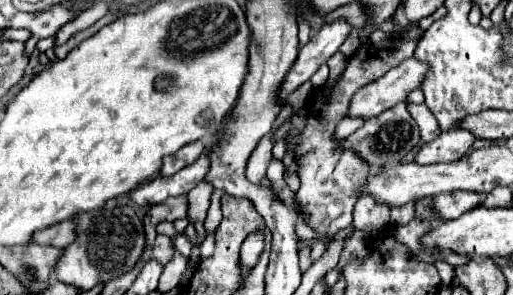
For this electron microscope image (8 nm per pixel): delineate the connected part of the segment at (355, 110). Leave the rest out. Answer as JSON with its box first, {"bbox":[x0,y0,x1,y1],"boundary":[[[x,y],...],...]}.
{"bbox":[347,58,427,118],"boundary":[[[415,58],[401,62],[397,68],[389,70],[375,82],[365,84],[357,94],[353,94],[347,118],[373,118],[393,104],[405,102],[407,94],[421,86],[423,74],[427,72],[425,64]]]}

